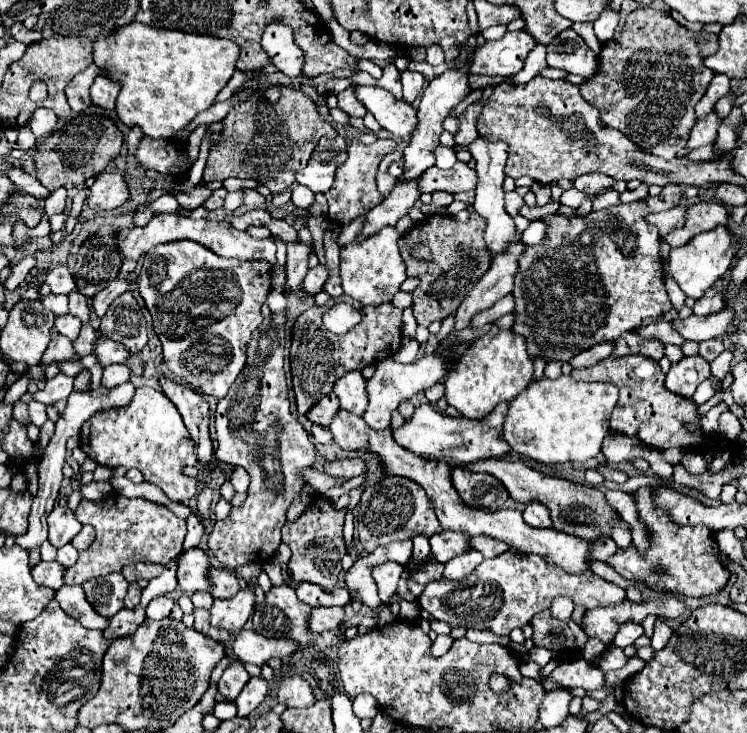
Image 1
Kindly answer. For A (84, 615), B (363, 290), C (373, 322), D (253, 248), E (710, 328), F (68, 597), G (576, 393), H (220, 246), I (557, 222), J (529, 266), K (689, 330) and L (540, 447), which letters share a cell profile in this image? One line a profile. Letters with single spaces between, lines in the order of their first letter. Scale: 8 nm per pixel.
A F
B
C
D H
E K
G L
I J

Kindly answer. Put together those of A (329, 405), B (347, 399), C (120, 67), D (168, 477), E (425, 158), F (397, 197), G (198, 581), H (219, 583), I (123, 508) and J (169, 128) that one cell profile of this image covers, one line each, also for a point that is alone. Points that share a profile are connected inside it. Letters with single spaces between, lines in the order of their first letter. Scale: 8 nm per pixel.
A
B
C J
D
E
F
G
H
I

